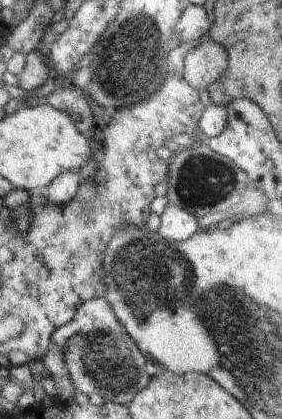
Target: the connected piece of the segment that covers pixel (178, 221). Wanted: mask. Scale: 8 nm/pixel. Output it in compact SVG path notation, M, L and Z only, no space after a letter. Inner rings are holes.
M167 205L159 217L161 223L156 237L166 243L185 241L201 228L199 217L179 206Z

